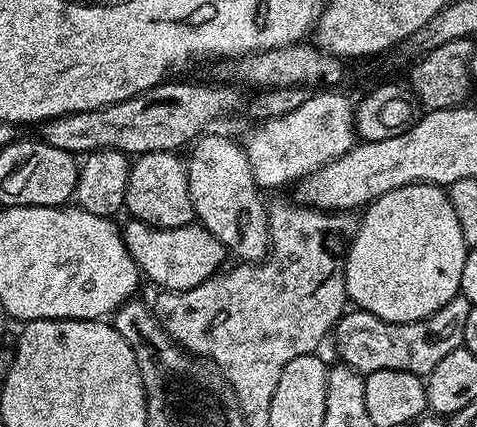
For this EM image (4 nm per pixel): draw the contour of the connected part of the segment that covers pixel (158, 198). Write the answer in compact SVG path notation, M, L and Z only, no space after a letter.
M170 150L140 154L131 163L129 184L123 201L126 213L136 222L144 222L156 230L192 225L195 209L189 196L189 180L184 159Z

